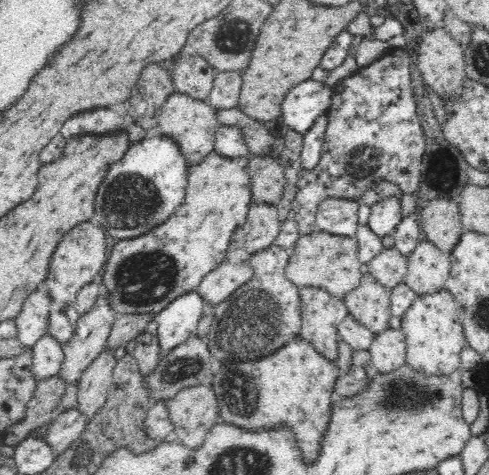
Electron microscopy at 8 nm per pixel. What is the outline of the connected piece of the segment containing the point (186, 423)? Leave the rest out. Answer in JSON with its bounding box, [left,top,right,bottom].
[168,383,223,448]

